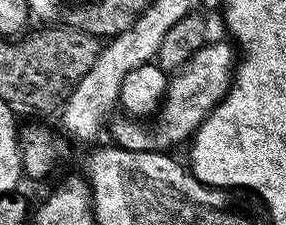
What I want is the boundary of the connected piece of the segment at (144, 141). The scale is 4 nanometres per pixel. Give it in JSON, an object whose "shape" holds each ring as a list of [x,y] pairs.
{"shape":[[[207,41],[205,46],[200,47],[192,56],[192,60],[188,60],[188,64],[182,67],[169,79],[166,87],[165,95],[160,103],[160,109],[157,111],[156,119],[158,123],[149,130],[148,127],[142,126],[141,121],[135,120],[130,116],[115,117],[109,123],[108,132],[112,137],[113,145],[122,146],[125,150],[162,150],[169,144],[170,138],[178,138],[181,134],[186,136],[193,135],[194,131],[201,126],[203,120],[210,115],[211,110],[230,93],[232,85],[232,75],[236,69],[236,50],[229,46],[226,42]]]}

